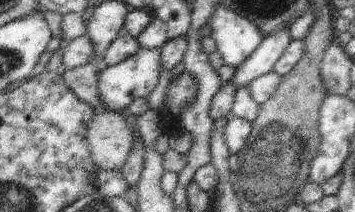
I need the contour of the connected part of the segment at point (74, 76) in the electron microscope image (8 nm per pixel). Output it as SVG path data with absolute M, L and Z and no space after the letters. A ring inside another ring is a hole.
M94 59L92 62L66 70L62 75L66 87L80 99L93 108L100 106L98 95L98 79L101 65Z

